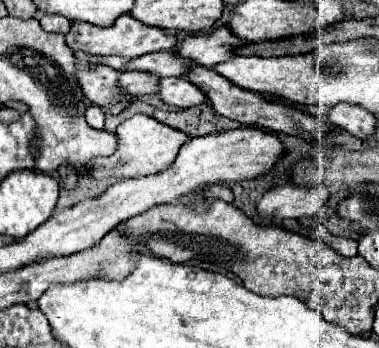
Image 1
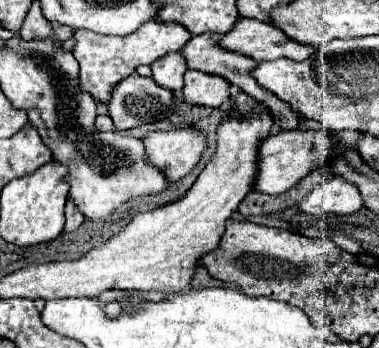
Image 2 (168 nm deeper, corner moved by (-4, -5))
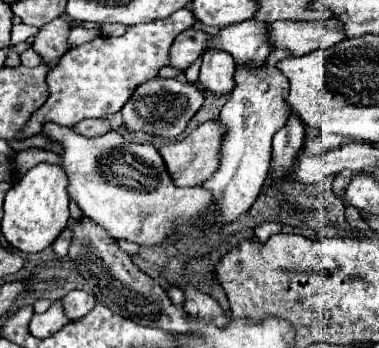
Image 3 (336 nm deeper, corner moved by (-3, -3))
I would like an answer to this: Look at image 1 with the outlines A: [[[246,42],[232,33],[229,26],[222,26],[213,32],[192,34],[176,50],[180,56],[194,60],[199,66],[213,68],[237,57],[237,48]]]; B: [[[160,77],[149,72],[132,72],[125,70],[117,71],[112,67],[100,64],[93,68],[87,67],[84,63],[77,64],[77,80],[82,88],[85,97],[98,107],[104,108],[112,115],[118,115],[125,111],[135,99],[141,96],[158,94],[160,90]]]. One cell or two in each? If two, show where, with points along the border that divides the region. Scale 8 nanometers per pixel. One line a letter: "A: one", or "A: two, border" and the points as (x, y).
A: one
B: two, border (121, 72), (117, 82), (119, 87), (126, 94), (132, 95), (135, 98)

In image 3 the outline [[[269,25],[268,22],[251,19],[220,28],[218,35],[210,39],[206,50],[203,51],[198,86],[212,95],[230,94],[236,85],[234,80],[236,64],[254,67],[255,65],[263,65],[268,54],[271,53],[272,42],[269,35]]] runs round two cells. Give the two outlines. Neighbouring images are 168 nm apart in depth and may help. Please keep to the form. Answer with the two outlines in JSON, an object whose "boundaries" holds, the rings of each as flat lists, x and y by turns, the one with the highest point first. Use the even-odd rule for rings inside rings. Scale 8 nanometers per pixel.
{"boundaries":[[[247,20,220,28,207,47,219,48,233,56,236,64,248,66,263,65,272,50,268,22]],[[206,47,202,60,198,86,212,95,230,94,236,85,234,80,236,63,233,56,219,48]]]}

